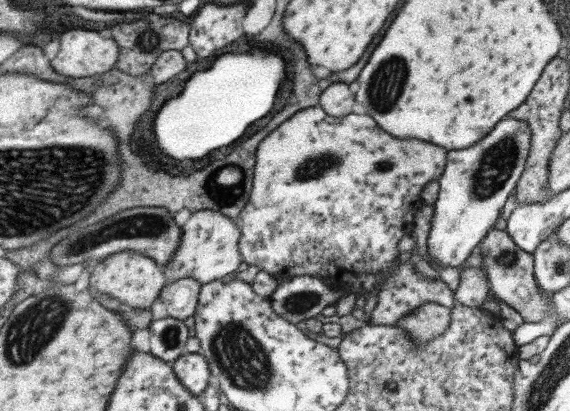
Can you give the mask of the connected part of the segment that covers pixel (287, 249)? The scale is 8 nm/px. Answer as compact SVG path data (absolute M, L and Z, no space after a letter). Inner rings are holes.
M311 104L308 108L292 114L292 118L284 120L284 124L280 124L276 130L270 132L270 136L266 136L255 150L255 161L253 164L252 190L248 200L240 209L238 215L232 220L239 227L240 236L237 247L240 253L241 262L247 265L254 265L270 274L277 282L289 279L294 276L310 275L321 278L328 284L335 284L336 287L345 288L348 293L354 294L356 297L370 298L370 290L375 284L379 284L380 278L385 279L379 284L379 291L376 294L376 306L369 314L369 325L394 325L400 318L406 316L413 308L428 302L435 302L443 307L452 308L456 301L453 292L446 287L446 284L440 279L430 280L422 274L416 272L414 265L410 260L404 262L398 261L397 244L400 239L409 233L410 227L413 225L415 212L423 205L420 199L420 192L430 181L438 179L445 167L445 158L447 150L434 144L422 142L422 140L396 140L387 132L380 129L374 120L366 114L352 114L341 118L333 118L326 115L318 104Z

